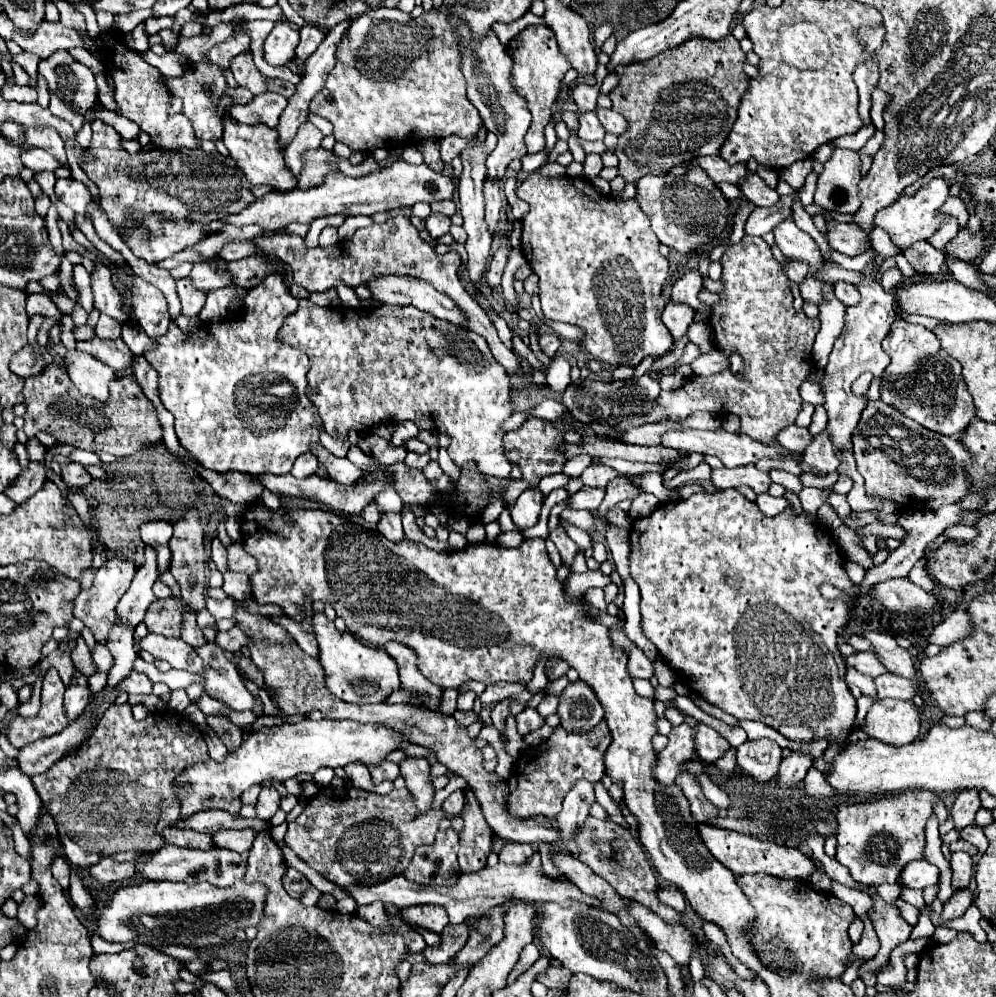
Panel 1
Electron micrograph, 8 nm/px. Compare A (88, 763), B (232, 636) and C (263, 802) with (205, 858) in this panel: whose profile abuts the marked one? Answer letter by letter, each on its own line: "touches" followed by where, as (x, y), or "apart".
A: touches (154, 851)
B: apart
C: apart

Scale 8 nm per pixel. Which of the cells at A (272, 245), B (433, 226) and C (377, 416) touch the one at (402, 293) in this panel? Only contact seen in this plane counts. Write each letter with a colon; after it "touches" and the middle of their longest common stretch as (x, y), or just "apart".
A: touches (431, 285)
B: apart
C: touches (425, 312)

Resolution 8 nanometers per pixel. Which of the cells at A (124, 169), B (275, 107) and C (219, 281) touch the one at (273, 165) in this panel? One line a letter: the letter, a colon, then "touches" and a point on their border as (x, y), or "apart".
A: touches (240, 169)
B: touches (250, 125)
C: apart

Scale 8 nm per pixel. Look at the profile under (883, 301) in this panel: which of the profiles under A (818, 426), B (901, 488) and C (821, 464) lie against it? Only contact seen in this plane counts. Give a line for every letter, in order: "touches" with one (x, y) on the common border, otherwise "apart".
A: touches (827, 416)
B: touches (857, 422)
C: touches (833, 444)

